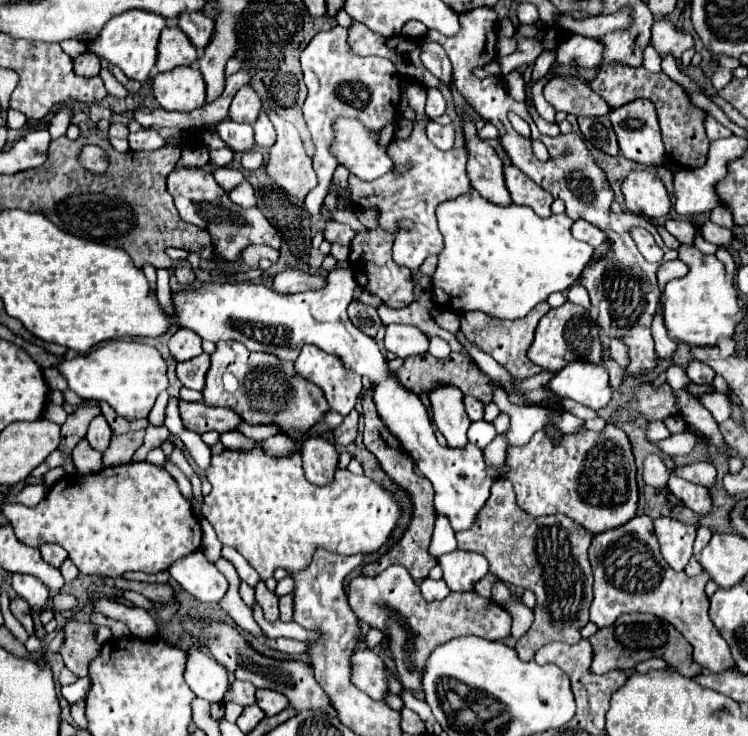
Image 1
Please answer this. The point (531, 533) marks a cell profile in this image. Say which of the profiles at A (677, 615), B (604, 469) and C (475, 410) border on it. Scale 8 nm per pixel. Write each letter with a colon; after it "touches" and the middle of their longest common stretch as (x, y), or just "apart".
A: touches (592, 577)
B: touches (544, 515)
C: apart

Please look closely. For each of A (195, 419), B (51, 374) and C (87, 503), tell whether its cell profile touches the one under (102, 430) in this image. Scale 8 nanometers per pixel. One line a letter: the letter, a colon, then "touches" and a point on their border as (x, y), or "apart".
A: apart
B: apart
C: apart

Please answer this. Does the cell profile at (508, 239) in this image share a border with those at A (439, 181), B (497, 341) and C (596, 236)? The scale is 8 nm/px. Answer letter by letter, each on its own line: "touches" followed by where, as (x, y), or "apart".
A: touches (436, 216)
B: touches (501, 319)
C: touches (578, 239)

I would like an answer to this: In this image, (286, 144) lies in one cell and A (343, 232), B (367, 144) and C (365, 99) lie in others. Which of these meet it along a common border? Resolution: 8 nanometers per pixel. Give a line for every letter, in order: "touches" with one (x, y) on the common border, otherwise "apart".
A: apart
B: apart
C: touches (316, 178)

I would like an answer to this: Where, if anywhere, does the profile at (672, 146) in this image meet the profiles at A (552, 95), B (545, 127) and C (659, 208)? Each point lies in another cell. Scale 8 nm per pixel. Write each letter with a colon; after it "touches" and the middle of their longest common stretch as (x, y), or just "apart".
A: touches (599, 95)
B: apart
C: apart

